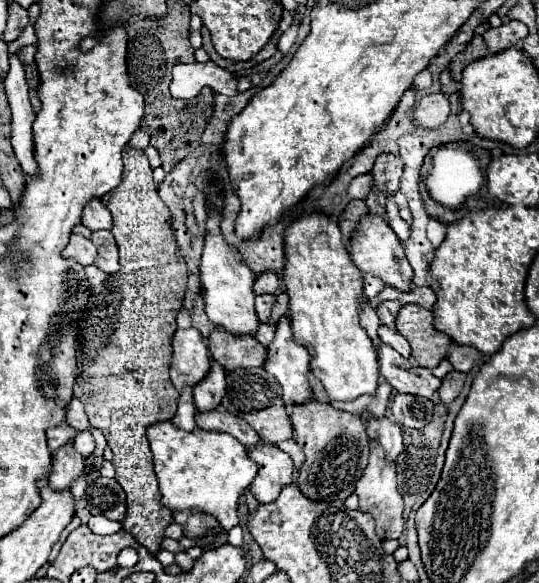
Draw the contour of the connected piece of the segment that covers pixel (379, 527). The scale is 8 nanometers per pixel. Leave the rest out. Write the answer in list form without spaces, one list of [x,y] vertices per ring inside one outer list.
[[[371,444],[369,464],[355,486],[355,494],[359,496],[359,510],[369,512],[375,518],[375,530],[381,540],[385,538],[399,538],[403,534],[403,498],[397,490],[395,478],[395,464],[387,464],[383,460],[383,450],[377,444]]]

